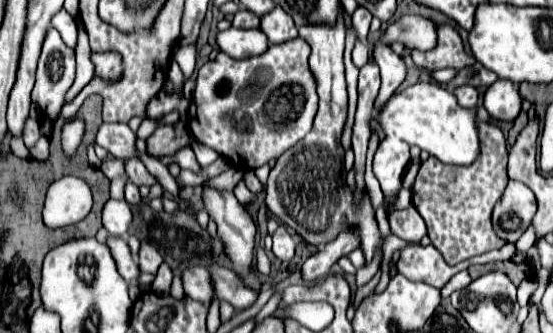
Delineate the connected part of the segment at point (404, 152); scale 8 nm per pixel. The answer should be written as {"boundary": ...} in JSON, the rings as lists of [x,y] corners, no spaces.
{"boundary":[[[385,137],[373,159],[373,173],[381,183],[381,189],[387,197],[385,205],[391,209],[397,191],[401,189],[401,177],[409,163],[409,145],[395,137]]]}

